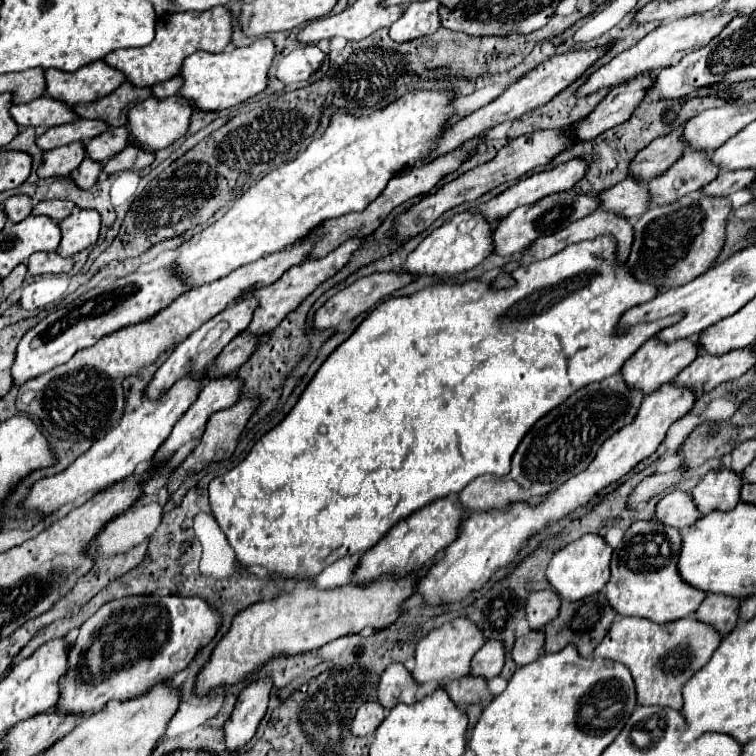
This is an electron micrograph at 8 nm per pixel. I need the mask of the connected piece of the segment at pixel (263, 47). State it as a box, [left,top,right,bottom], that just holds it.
[177,37,275,111]

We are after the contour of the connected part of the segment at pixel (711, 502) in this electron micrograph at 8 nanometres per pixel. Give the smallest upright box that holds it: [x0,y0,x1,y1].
[691,469,741,517]

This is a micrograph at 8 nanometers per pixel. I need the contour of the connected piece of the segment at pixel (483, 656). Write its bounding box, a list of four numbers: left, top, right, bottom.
[471,641,505,679]

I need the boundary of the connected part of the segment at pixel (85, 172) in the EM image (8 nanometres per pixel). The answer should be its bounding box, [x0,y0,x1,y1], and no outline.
[69,157,101,189]

